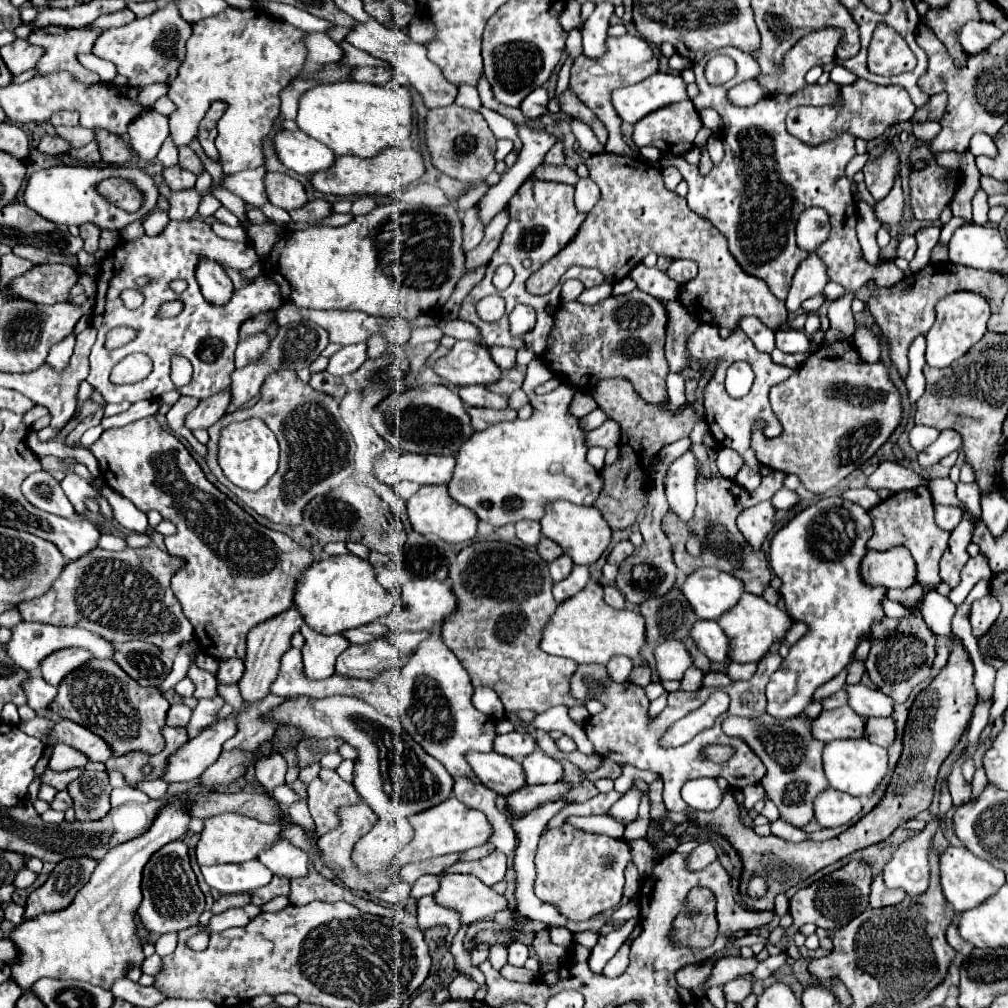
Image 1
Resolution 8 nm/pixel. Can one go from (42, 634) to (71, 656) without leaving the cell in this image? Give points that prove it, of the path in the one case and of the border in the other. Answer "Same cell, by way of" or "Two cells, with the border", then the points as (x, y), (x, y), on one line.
Two cells, with the border (40, 674), (41, 662), (50, 653), (55, 653), (66, 647), (79, 647), (88, 650), (92, 653), (93, 658)

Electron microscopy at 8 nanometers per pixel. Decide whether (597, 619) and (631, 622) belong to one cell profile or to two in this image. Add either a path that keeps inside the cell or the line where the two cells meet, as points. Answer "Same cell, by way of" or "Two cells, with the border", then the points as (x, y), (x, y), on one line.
Same cell, by way of (614, 625)

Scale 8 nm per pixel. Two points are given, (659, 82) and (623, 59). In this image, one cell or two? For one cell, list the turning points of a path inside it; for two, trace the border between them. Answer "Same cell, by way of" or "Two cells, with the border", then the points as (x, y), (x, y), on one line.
Two cells, with the border (623, 122), (617, 116), (616, 111), (614, 111), (611, 102), (612, 91), (620, 87), (635, 85), (659, 71)

